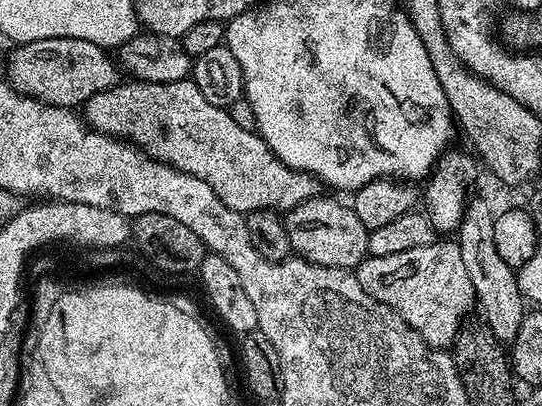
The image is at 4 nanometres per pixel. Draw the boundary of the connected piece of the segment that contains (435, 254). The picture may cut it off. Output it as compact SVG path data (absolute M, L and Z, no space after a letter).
M438 239L427 247L415 247L411 251L399 251L399 255L366 257L355 270L359 283L371 299L391 307L412 329L431 347L448 350L457 338L465 312L474 308L477 296L471 287L471 275L467 275L467 266L463 264L463 251L459 251L456 240Z

